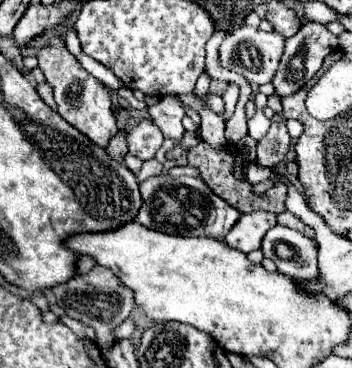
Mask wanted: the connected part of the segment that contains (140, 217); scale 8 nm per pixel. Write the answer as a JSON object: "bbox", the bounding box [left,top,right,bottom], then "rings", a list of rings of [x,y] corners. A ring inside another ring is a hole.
{"bbox":[136,172,240,240],"rings":[[[164,172],[160,176],[144,180],[140,184],[140,194],[142,194],[142,208],[136,214],[136,220],[146,228],[152,228],[164,234],[208,236],[208,238],[222,240],[240,216],[240,212],[232,208],[226,200],[216,196],[208,188],[208,184],[204,184],[204,180],[192,178],[192,176],[172,178],[170,174]]]}

